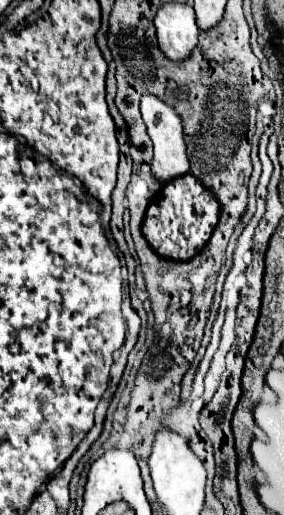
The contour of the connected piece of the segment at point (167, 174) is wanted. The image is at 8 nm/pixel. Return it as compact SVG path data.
M146 93L140 101L140 111L142 111L142 119L148 127L148 135L154 143L154 159L152 159L152 167L154 167L154 175L166 183L172 181L178 175L184 175L190 165L188 165L188 153L186 153L186 141L184 141L184 125L180 115L168 105L164 103L160 97Z

